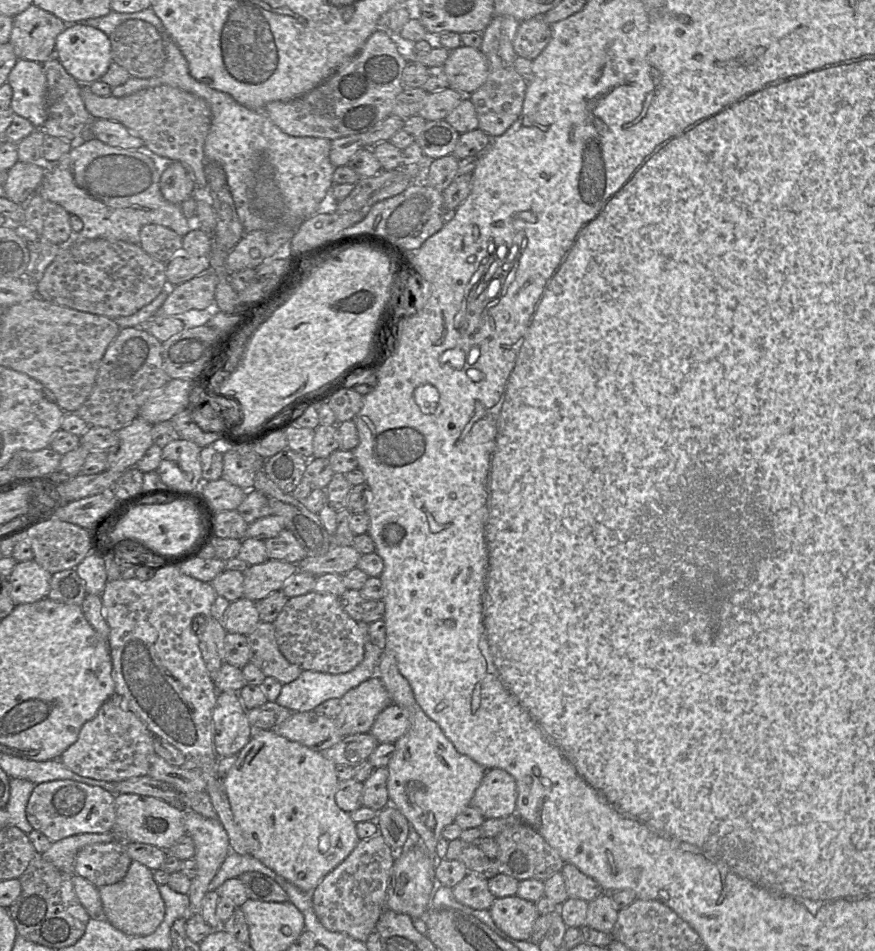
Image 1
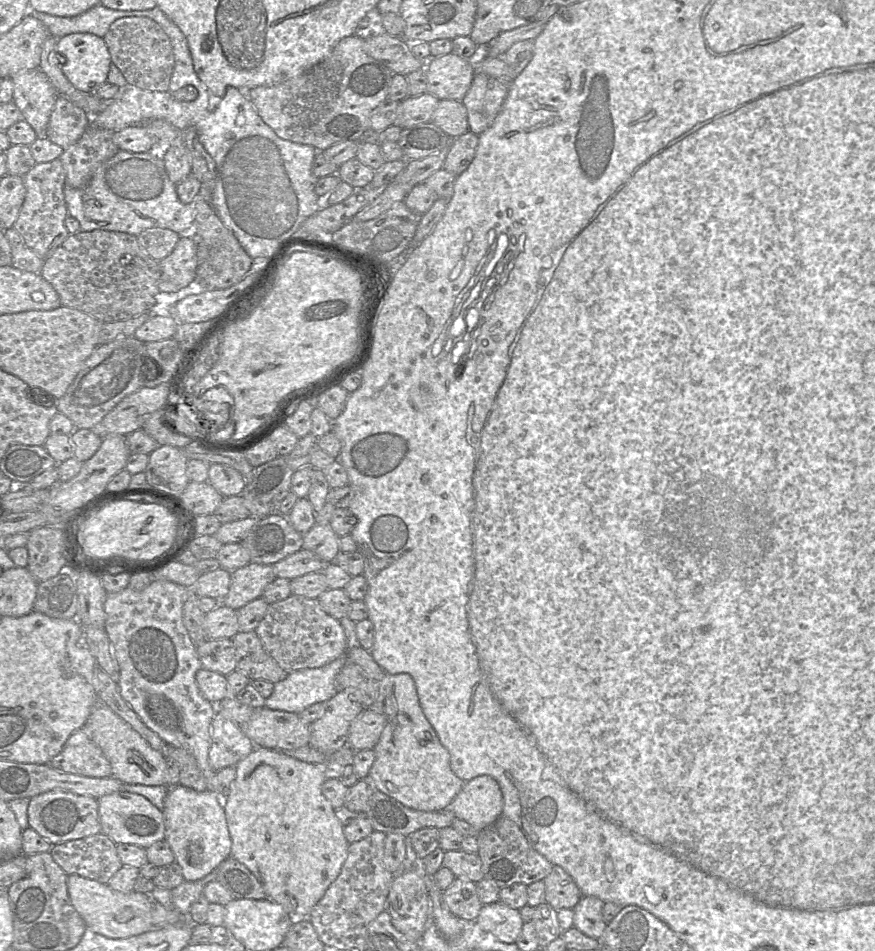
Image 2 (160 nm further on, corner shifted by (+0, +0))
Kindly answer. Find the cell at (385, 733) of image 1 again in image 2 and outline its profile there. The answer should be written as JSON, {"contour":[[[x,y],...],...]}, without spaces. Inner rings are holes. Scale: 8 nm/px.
{"contour":[[[369,707],[353,720],[350,725],[347,744],[353,750],[373,749],[386,725],[386,717]]]}

